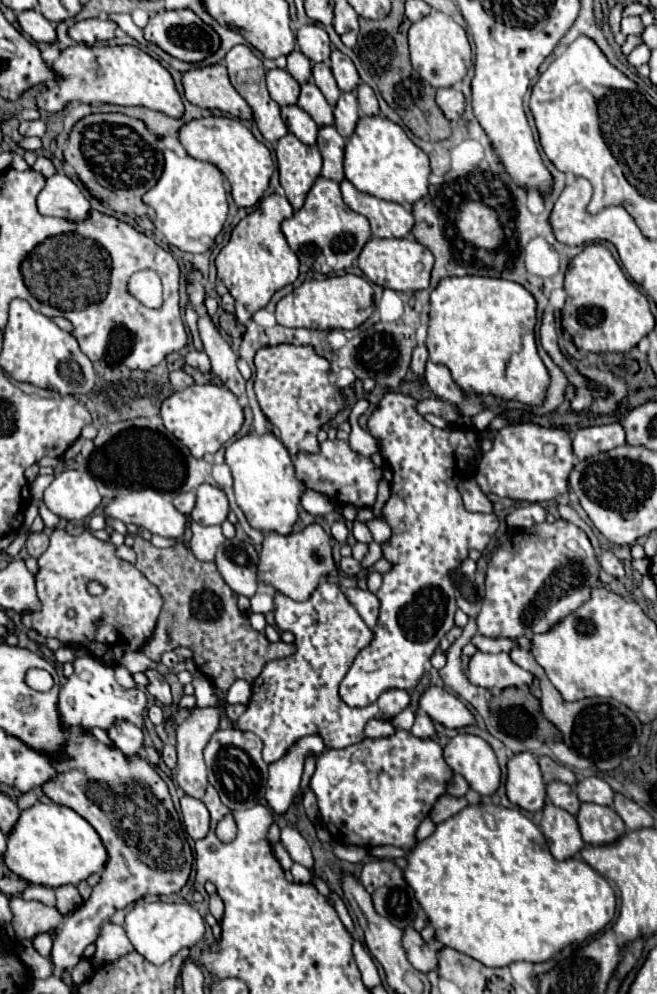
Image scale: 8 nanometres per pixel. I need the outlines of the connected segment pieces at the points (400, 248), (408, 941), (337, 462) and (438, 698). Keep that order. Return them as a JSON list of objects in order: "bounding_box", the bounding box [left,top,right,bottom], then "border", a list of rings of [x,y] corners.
[{"bounding_box":[358,238,434,292],"border":[[[370,238],[358,258],[360,270],[374,284],[400,292],[416,292],[428,288],[432,264],[434,264],[432,252],[412,238]]]},{"bounding_box":[402,928,438,972],"border":[[[404,928],[404,936],[402,936],[402,946],[406,950],[408,962],[420,970],[420,972],[430,972],[436,968],[438,964],[438,956],[436,950],[430,948],[428,944],[424,944],[422,936],[414,930],[414,928]]]},{"bounding_box":[294,440,382,508],"border":[[[326,440],[320,444],[318,454],[298,454],[294,460],[294,466],[298,468],[298,478],[306,488],[312,488],[324,496],[328,496],[334,502],[340,504],[354,504],[356,508],[366,508],[374,504],[376,498],[376,484],[382,478],[382,472],[378,466],[370,462],[370,458],[364,458],[350,450],[348,442],[344,440]]]},{"bounding_box":[418,684,474,728],"border":[[[434,684],[424,688],[424,694],[420,696],[418,706],[434,722],[444,724],[446,728],[462,728],[462,726],[474,724],[474,716],[470,714],[470,710],[454,694]]]}]

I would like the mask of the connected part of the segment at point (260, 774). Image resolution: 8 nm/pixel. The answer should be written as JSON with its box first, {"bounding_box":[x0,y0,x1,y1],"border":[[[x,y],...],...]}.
{"bounding_box":[204,728,268,810],"border":[[[228,728],[228,730],[216,730],[204,750],[204,758],[206,758],[206,766],[208,766],[208,782],[218,790],[220,800],[230,810],[244,810],[244,808],[252,808],[252,806],[264,802],[268,764],[264,762],[262,754],[246,752],[246,750],[250,750],[246,744],[248,744],[248,740],[242,730]]]}

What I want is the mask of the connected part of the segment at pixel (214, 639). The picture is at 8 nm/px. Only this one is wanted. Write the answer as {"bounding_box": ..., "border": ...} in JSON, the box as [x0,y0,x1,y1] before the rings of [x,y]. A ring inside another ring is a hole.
{"bounding_box":[134,536,294,692],"border":[[[136,536],[134,552],[134,566],[146,572],[146,578],[158,586],[162,598],[166,600],[166,606],[160,614],[160,630],[154,630],[154,636],[150,636],[140,646],[140,652],[146,654],[150,660],[160,662],[162,652],[174,650],[178,646],[188,646],[194,650],[194,662],[198,664],[198,670],[214,686],[226,692],[234,680],[242,678],[252,684],[252,680],[262,672],[264,664],[294,654],[294,644],[268,642],[264,634],[256,632],[250,626],[248,616],[242,614],[236,606],[234,592],[228,588],[228,584],[224,584],[216,562],[196,560],[184,544],[156,548],[142,536]]]}

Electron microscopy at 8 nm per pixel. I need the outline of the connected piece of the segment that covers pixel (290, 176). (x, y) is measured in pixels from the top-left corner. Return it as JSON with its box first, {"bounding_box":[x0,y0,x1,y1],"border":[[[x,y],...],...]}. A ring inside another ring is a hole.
{"bounding_box":[276,134,322,210],"border":[[[286,134],[276,144],[276,160],[280,172],[280,184],[294,210],[304,204],[304,198],[320,176],[322,158],[316,146],[302,144],[294,134]]]}

